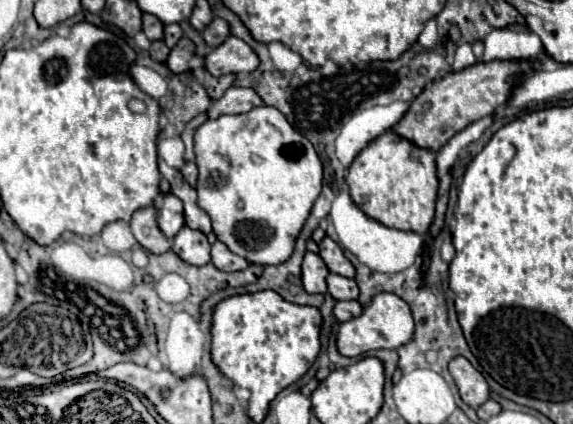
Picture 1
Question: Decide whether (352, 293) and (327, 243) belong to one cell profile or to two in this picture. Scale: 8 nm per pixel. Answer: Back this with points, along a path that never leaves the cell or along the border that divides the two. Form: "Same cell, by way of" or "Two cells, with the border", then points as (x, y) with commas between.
Two cells, with the border (330, 272), (337, 273), (337, 275), (342, 275), (343, 277), (355, 278)

